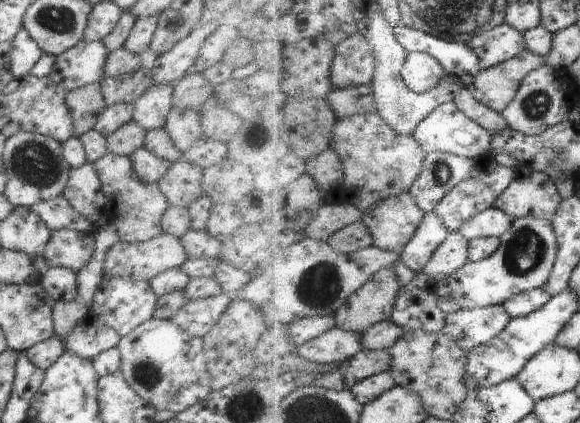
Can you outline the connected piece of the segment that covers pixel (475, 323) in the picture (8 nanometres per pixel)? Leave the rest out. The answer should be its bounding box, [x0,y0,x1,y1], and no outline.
[445,305,513,351]

